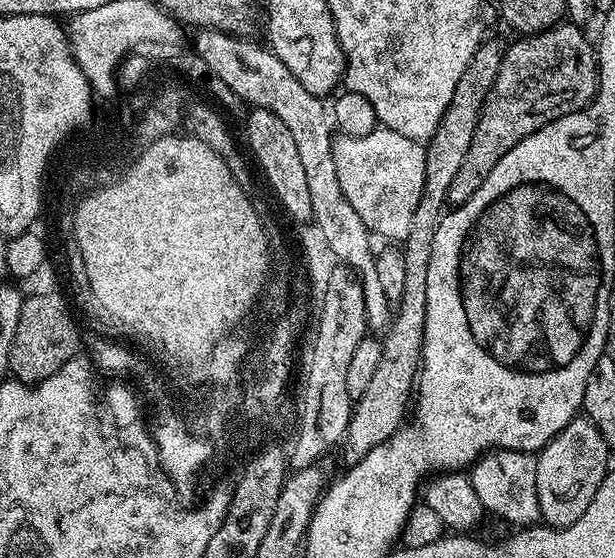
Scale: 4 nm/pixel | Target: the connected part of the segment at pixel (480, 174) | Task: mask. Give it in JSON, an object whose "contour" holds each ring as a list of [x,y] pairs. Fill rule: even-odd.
{"contour":[[[559,22],[544,32],[532,35],[521,35],[513,44],[509,43],[504,50],[502,66],[498,66],[498,78],[494,78],[494,86],[490,86],[490,94],[482,106],[482,114],[478,118],[478,126],[474,126],[474,136],[470,138],[470,150],[466,150],[462,166],[450,178],[447,203],[459,206],[466,203],[470,194],[490,178],[490,170],[522,142],[530,134],[534,134],[542,126],[554,122],[571,112],[578,112],[592,103],[598,92],[598,52],[584,38],[584,30],[579,24]]]}

